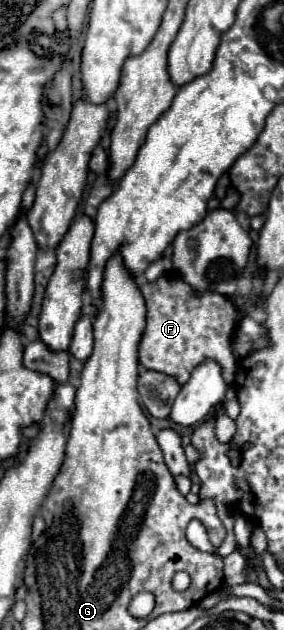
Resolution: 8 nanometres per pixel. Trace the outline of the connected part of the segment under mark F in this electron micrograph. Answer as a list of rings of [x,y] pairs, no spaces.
[[[162,276],[154,284],[140,284],[142,296],[148,306],[148,326],[140,342],[140,364],[146,370],[158,370],[174,376],[180,384],[186,384],[192,370],[206,358],[214,358],[222,364],[224,380],[230,384],[236,374],[236,358],[232,354],[232,332],[238,322],[238,312],[228,296],[218,292],[206,292],[206,296],[194,296],[192,288],[172,276]]]

